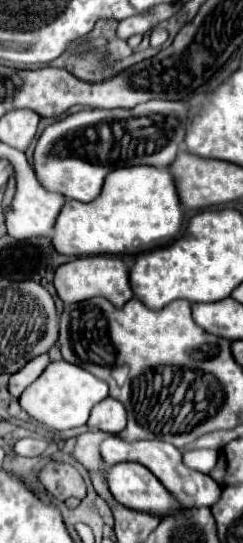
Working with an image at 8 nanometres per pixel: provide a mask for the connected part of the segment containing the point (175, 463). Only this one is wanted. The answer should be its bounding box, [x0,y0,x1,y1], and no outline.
[100,435,222,507]

